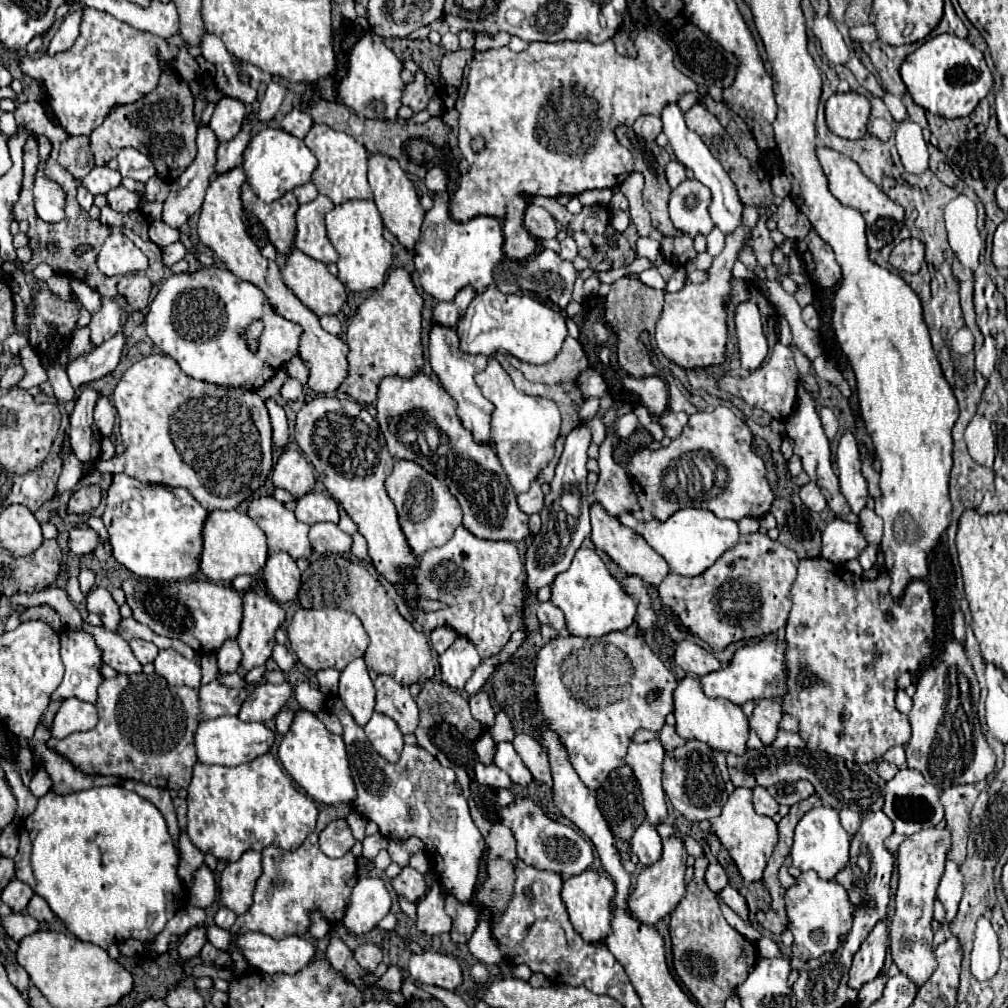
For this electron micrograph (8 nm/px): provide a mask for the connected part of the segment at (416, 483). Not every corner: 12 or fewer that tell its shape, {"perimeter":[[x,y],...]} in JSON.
{"perimeter":[[395,462],[387,492],[417,556],[461,526],[445,482]]}

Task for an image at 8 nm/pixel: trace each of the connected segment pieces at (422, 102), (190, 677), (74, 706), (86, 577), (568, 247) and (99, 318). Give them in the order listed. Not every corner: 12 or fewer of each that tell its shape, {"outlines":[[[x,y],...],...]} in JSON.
{"outlines":[[[423,70],[413,74],[405,86],[403,104],[415,112],[427,108],[427,76]],[[175,650],[153,664],[169,684],[201,686],[199,664]],[[77,698],[61,704],[51,734],[65,738],[97,724],[97,708]],[[89,568],[81,570],[79,582],[83,594],[93,588],[95,572]],[[571,236],[561,242],[563,260],[577,256],[577,244]],[[101,296],[101,310],[91,316],[91,346],[118,333],[121,304]]]}

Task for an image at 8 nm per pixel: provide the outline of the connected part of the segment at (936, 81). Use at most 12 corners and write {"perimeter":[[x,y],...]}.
{"perimeter":[[955,34],[905,58],[917,106],[971,114],[993,86],[983,54]]}

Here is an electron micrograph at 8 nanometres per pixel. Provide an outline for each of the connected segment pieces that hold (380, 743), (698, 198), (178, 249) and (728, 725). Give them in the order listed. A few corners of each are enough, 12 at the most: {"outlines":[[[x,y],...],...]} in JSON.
{"outlines":[[[373,712],[363,728],[373,748],[389,762],[403,750],[393,718]],[[685,180],[671,192],[669,214],[679,232],[709,234],[709,188]],[[181,242],[163,248],[163,264],[171,268],[187,250]],[[699,678],[675,690],[675,730],[713,750],[743,754],[749,722]]]}

